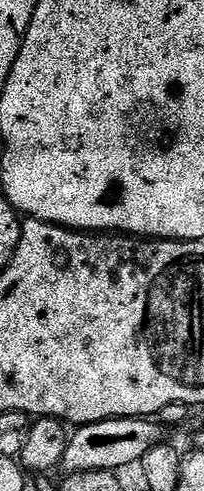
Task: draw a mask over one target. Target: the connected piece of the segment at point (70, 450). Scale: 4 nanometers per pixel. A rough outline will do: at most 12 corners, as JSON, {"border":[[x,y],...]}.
{"border":[[149,418],[80,425],[63,468],[111,472],[140,465],[162,443]]}

